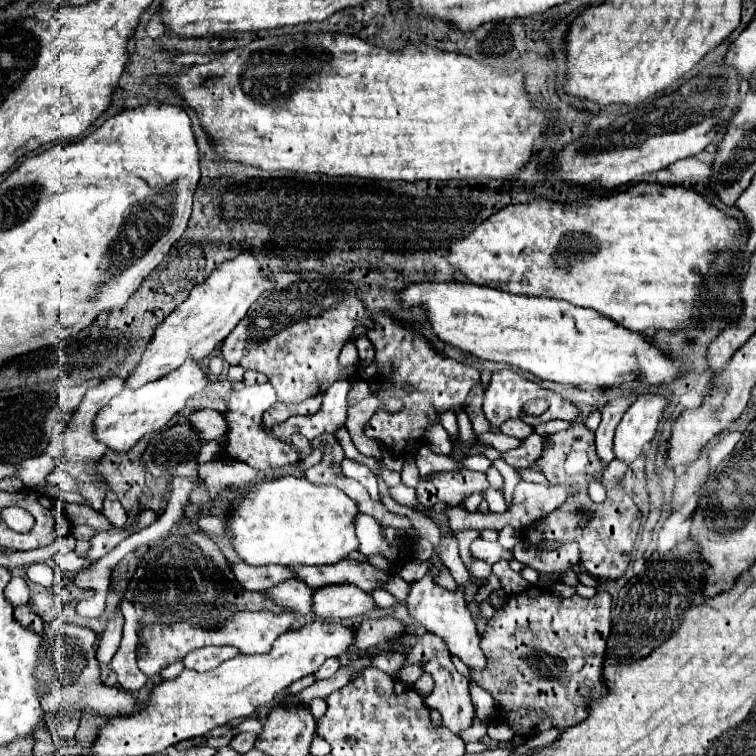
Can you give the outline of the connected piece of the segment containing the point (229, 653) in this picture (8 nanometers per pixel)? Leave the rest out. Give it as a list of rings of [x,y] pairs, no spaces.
[[[207,646],[197,652],[191,652],[183,660],[183,664],[185,664],[185,668],[201,668],[201,672],[207,672],[207,670],[213,670],[223,660],[233,658],[235,654],[237,654],[237,650],[229,648],[229,646]]]

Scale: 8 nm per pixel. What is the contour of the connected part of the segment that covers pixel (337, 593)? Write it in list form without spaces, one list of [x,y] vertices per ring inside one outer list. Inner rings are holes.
[[[329,584],[313,590],[311,610],[323,620],[345,620],[371,612],[373,608],[375,602],[371,594],[361,592],[361,588],[353,584]]]

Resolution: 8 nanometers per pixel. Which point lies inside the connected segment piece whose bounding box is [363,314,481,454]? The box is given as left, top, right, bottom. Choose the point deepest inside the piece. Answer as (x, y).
(404, 360)

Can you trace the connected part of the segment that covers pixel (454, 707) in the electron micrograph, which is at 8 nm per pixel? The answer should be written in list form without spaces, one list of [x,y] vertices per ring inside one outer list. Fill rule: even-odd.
[[[425,632],[423,636],[417,637],[413,634],[403,634],[401,642],[389,641],[383,644],[389,644],[389,653],[401,653],[405,657],[404,666],[419,666],[423,672],[431,674],[435,680],[435,690],[427,696],[427,706],[435,708],[443,716],[443,724],[453,732],[459,734],[467,726],[471,726],[475,718],[475,708],[469,696],[469,680],[459,674],[451,662],[451,652],[445,644],[445,640],[433,632]]]

